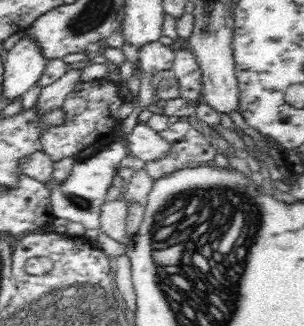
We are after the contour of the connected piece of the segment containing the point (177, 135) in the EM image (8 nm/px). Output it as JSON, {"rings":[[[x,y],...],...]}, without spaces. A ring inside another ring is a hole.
{"rings":[[[188,123],[170,124],[168,129],[158,132],[158,136],[170,144],[170,151],[158,159],[145,161],[144,172],[154,180],[184,167],[208,165],[217,153],[208,139]]]}

